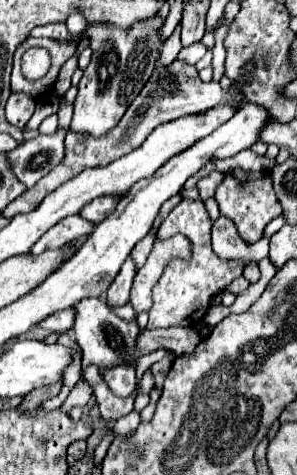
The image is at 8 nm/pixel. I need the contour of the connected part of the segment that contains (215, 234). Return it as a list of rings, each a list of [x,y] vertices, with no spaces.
[[[220,216],[212,226],[212,248],[222,260],[258,262],[262,256],[268,256],[268,238],[248,244],[240,238],[234,222]]]

